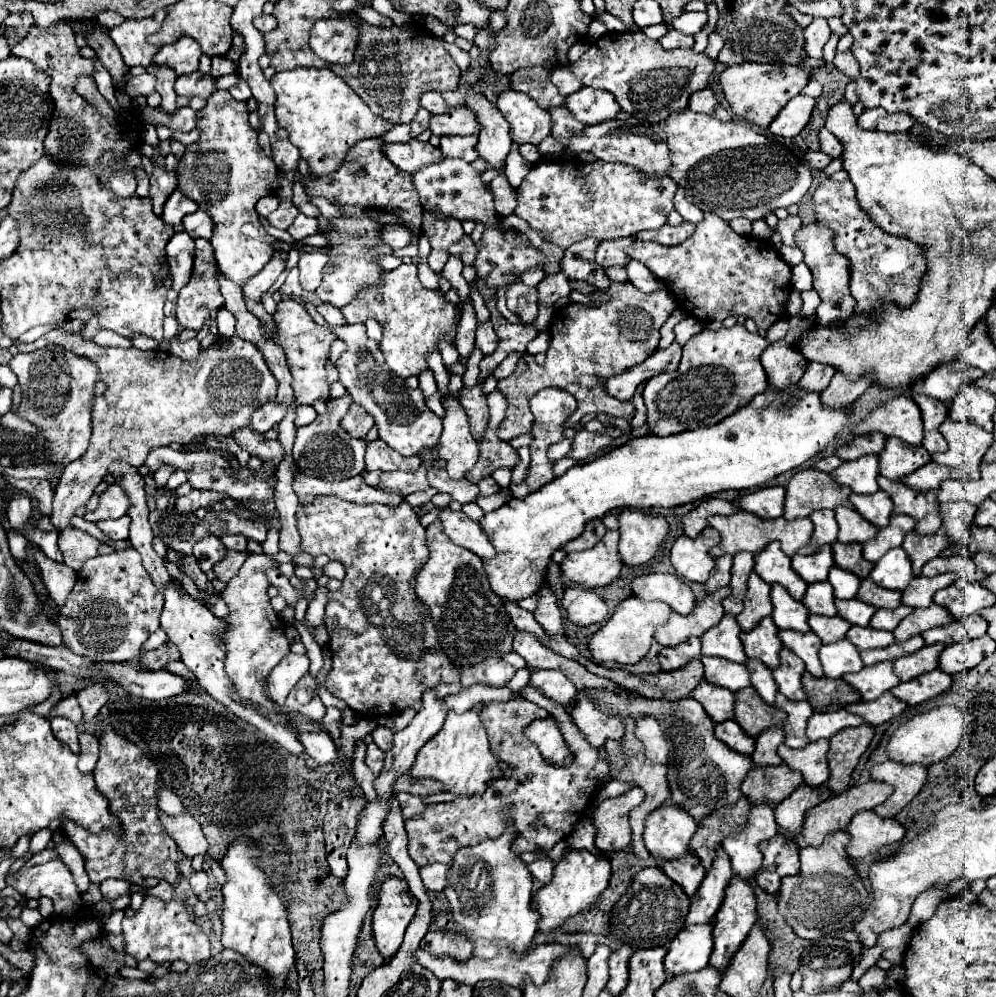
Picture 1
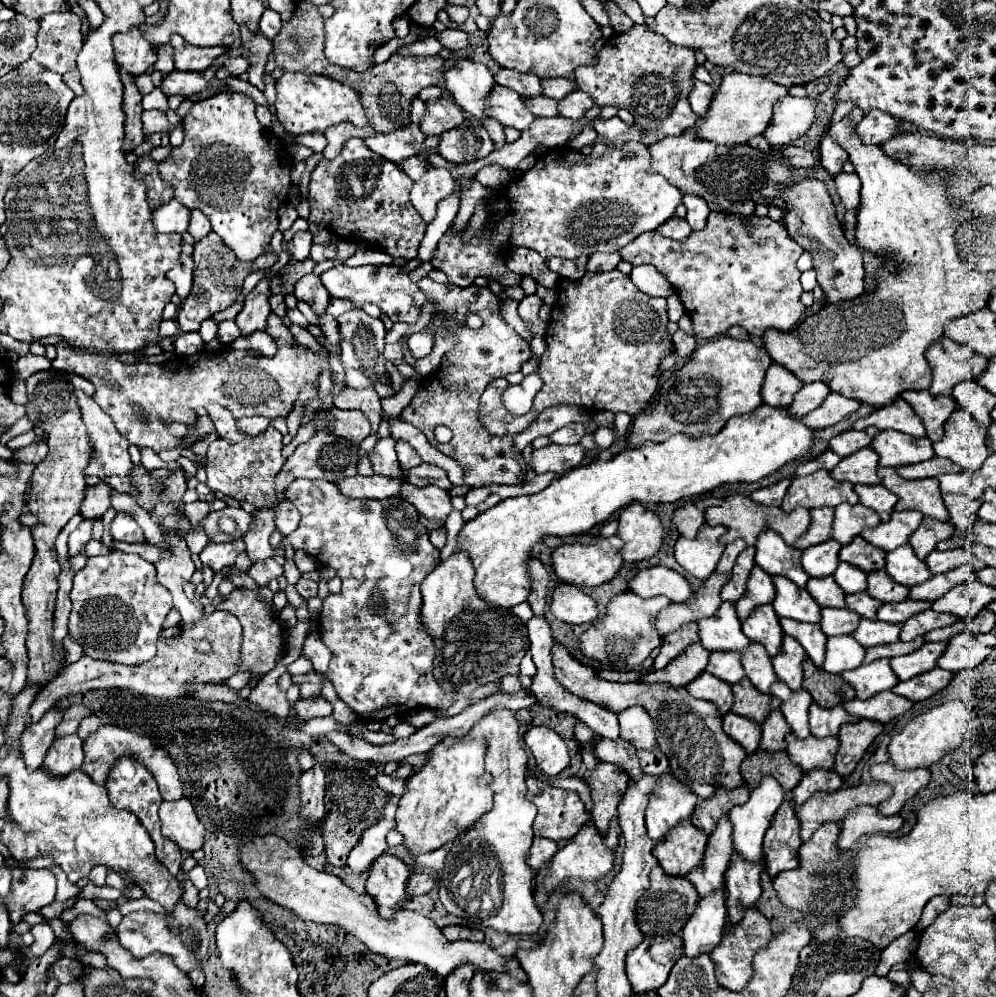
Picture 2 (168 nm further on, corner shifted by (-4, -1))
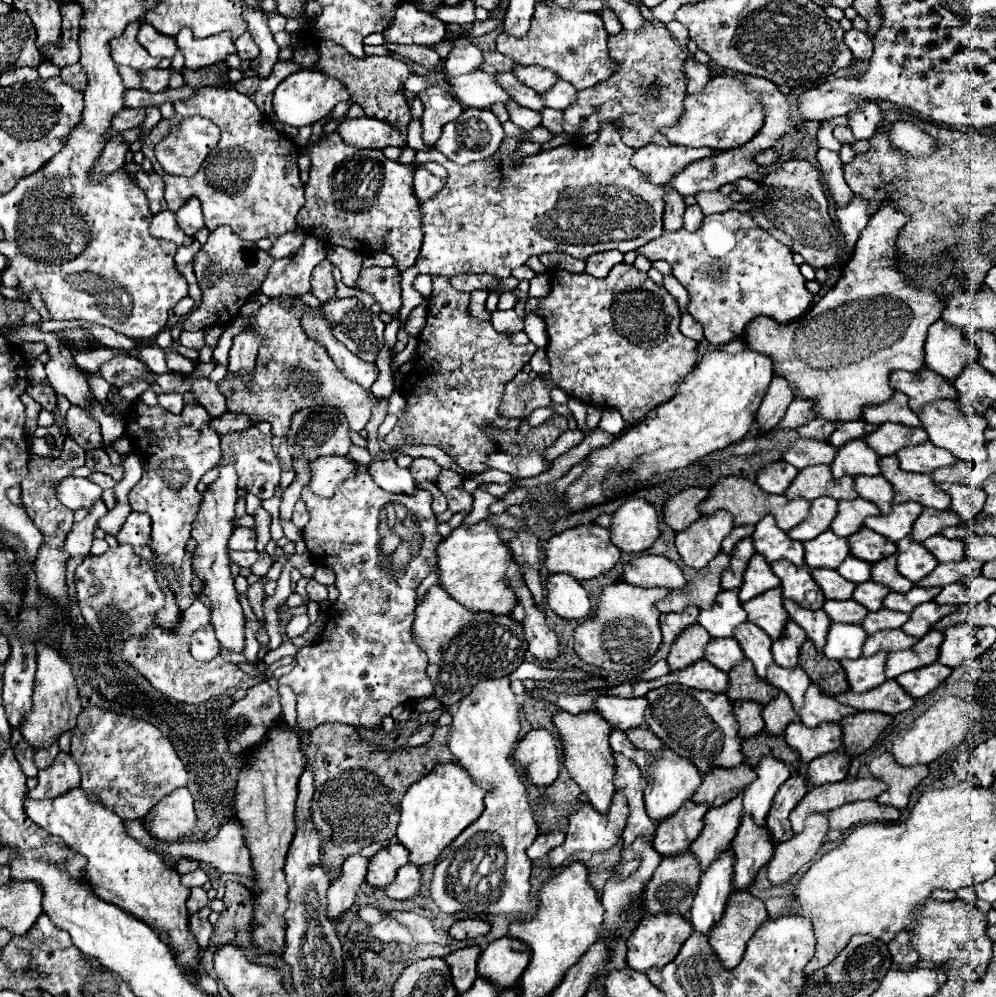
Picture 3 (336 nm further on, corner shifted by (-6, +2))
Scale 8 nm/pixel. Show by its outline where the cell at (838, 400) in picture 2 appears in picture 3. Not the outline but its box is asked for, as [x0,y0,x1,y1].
[796,419,836,443]

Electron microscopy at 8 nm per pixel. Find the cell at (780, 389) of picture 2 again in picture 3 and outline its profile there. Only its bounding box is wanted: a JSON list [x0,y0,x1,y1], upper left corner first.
[756,377,794,431]

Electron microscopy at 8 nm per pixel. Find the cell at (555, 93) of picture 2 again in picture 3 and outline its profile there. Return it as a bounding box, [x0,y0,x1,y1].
[512,65,558,93]

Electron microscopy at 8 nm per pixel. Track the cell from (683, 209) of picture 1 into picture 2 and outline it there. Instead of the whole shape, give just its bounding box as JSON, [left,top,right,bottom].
[682,198,710,230]

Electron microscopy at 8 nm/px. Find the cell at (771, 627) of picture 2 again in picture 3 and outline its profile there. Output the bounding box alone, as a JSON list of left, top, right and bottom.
[744,587,788,641]

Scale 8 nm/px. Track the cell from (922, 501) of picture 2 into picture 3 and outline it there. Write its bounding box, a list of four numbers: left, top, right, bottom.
[878,457,950,511]

